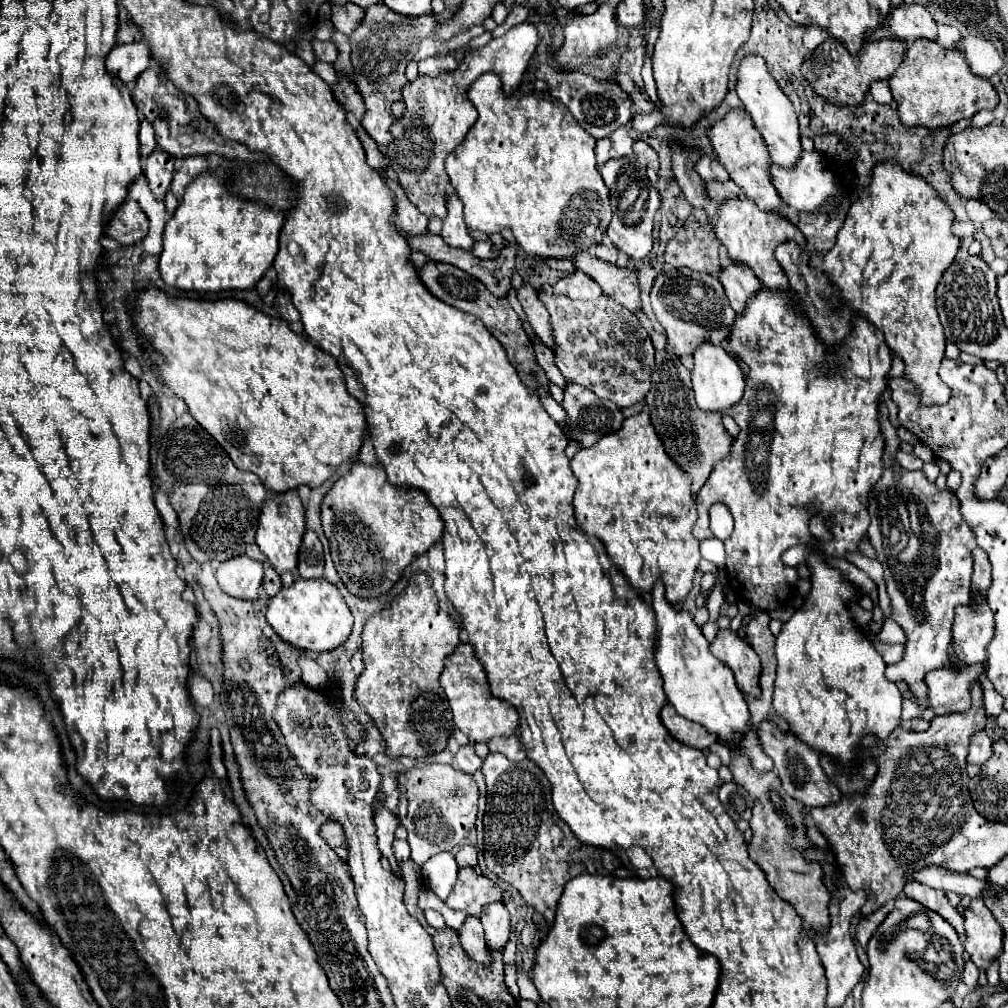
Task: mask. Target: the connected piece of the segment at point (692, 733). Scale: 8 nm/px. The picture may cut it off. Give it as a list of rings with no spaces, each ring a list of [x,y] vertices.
[[[665,704],[661,710],[661,722],[663,726],[669,730],[669,734],[679,740],[681,744],[693,746],[693,748],[709,748],[717,738],[715,734],[707,732],[707,728],[703,728],[701,724],[695,724],[683,716],[679,716],[675,712],[675,708],[671,708],[671,704]]]

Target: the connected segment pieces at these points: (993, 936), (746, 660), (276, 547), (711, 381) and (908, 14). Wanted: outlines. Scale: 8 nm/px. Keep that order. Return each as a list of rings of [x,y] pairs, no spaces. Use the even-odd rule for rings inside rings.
[[[981,898],[971,900],[965,908],[965,950],[979,970],[987,970],[1003,948],[1003,930]]]
[[[727,628],[719,630],[715,640],[711,642],[711,654],[719,660],[723,660],[735,674],[737,686],[751,694],[759,696],[759,672],[761,672],[761,660],[755,654],[755,650],[747,644],[745,638],[741,638],[739,632]]]
[[[297,490],[269,492],[267,500],[263,502],[261,512],[259,512],[255,542],[279,574],[283,574],[287,570],[295,572],[297,552],[299,552],[299,546],[301,546],[301,540],[303,540],[303,532],[305,532],[305,510],[303,510],[303,504],[299,500]]]
[[[703,342],[693,352],[693,370],[691,370],[691,382],[695,392],[695,402],[705,412],[723,412],[731,406],[735,406],[745,390],[745,376],[733,356],[729,356],[721,346],[715,346],[711,342]]]
[[[899,4],[883,18],[883,26],[899,40],[937,40],[937,26],[931,14],[919,4]]]

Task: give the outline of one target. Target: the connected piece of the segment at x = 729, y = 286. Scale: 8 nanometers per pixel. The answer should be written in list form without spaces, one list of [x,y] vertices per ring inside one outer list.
[[[731,262],[729,266],[721,268],[719,280],[721,280],[721,284],[725,288],[725,296],[735,312],[743,310],[743,306],[753,296],[753,292],[757,292],[761,288],[761,282],[753,274],[753,270],[747,264],[739,264],[739,262]]]

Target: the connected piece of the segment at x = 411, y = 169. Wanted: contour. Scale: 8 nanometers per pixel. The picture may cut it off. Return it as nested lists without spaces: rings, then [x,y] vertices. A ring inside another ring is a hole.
[[[529,22],[513,26],[507,34],[493,38],[483,48],[471,50],[465,54],[463,62],[451,70],[441,72],[439,76],[417,76],[415,80],[403,86],[403,102],[407,106],[405,114],[395,120],[391,126],[393,142],[387,144],[387,158],[391,168],[397,172],[397,180],[401,188],[407,192],[407,198],[419,208],[425,216],[445,216],[445,188],[449,184],[449,176],[445,172],[445,158],[465,140],[467,130],[477,120],[477,112],[473,104],[467,100],[467,88],[483,74],[497,72],[503,78],[505,92],[511,94],[523,78],[523,72],[537,48],[539,34],[537,28]]]

